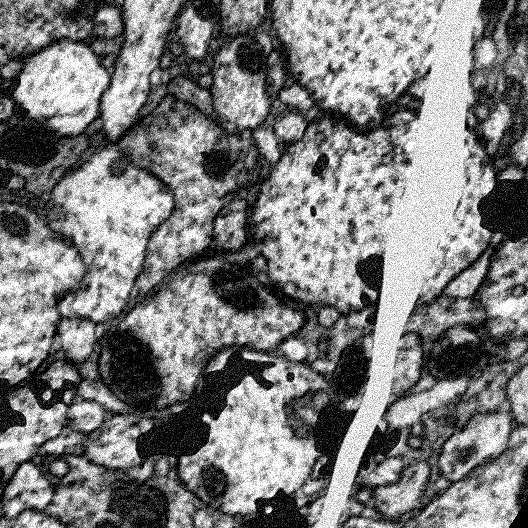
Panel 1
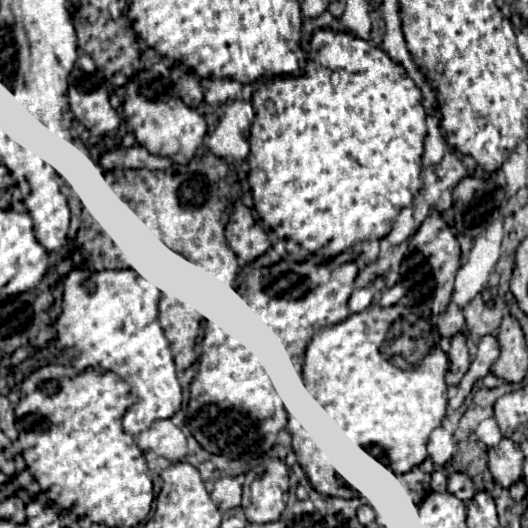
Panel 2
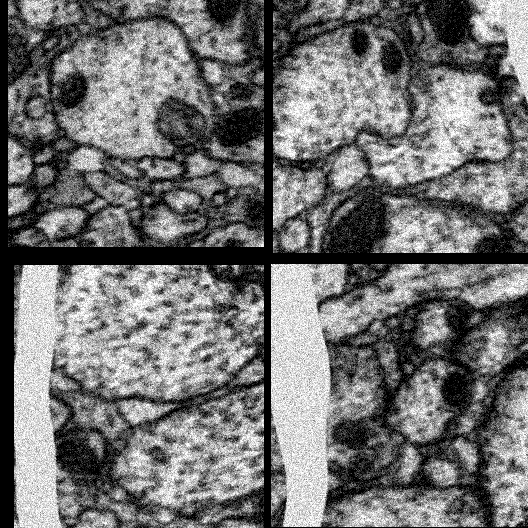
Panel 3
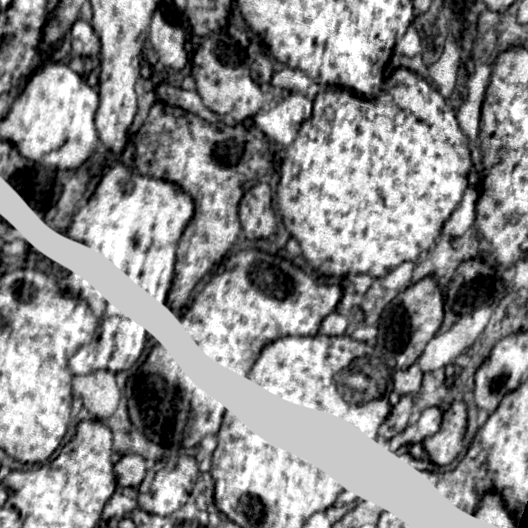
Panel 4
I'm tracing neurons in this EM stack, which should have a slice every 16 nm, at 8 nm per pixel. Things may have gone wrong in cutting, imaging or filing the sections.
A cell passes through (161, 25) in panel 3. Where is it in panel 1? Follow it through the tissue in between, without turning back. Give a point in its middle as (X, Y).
(237, 453)

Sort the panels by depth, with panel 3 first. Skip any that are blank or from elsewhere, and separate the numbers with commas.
3, 1, 4, 2

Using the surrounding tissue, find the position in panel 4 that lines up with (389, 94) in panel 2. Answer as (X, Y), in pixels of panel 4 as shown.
(443, 155)

